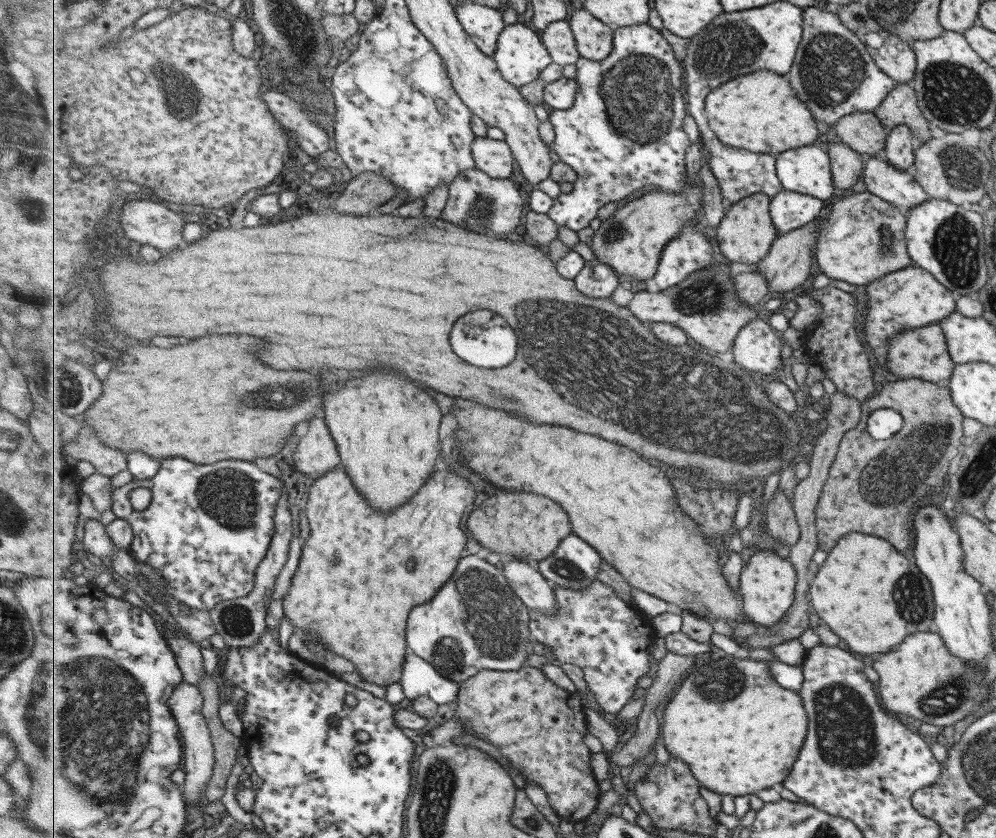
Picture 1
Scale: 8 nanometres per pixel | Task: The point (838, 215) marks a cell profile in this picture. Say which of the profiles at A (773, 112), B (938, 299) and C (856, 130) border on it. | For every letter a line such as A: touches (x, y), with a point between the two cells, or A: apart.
A: apart
B: touches (888, 273)
C: apart

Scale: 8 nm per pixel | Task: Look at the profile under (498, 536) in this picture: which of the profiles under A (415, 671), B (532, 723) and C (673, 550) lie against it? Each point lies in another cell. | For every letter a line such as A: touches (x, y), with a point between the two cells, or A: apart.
A: apart
B: apart
C: touches (548, 497)

